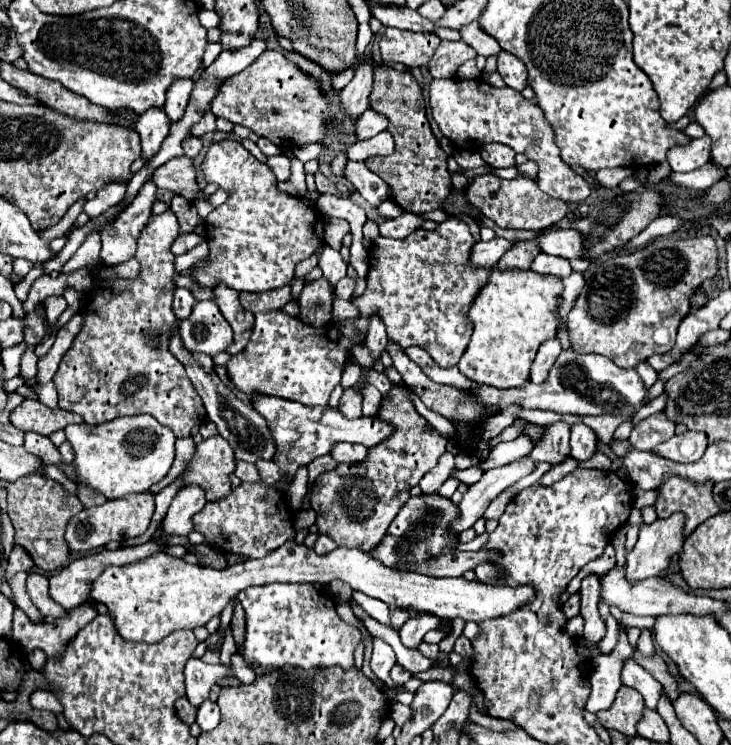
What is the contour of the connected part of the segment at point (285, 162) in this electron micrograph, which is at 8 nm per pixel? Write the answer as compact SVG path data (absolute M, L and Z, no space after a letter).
M268 156L266 164L270 166L270 170L274 172L274 176L280 182L288 180L288 176L290 176L290 160L286 156Z

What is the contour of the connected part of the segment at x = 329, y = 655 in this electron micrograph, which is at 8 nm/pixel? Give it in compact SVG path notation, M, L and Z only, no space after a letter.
M314 584L254 586L248 590L242 590L238 598L246 612L246 634L240 646L240 656L246 660L250 668L254 666L266 666L266 668L294 666L294 668L304 668L304 670L330 668L330 666L340 666L342 670L354 668L354 650L358 648L358 644L362 644L362 634L356 626L346 624L338 616L334 600L326 598L326 594L320 592Z

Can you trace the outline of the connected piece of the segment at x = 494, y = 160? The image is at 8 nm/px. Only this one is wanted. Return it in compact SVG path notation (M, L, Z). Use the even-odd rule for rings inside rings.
M486 144L480 148L480 156L484 158L486 164L492 168L508 168L514 166L514 156L516 152L510 146L500 146L500 144Z

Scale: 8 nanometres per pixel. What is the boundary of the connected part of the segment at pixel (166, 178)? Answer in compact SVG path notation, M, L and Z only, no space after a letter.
M186 156L172 158L160 168L156 168L152 174L152 182L156 182L158 188L172 190L174 194L184 196L186 200L204 198L200 194L200 188L196 186L196 172L192 160L188 160Z

